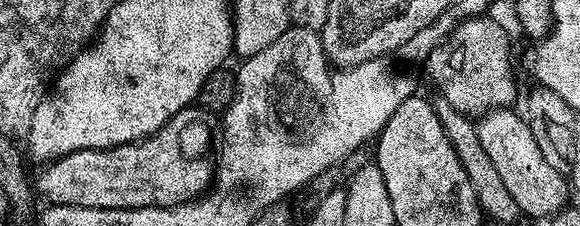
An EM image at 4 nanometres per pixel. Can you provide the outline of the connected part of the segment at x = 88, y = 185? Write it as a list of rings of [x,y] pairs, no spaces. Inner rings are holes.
[[[200,109],[181,110],[163,129],[156,130],[150,138],[143,138],[140,142],[128,142],[109,150],[76,150],[57,158],[40,167],[37,178],[35,176],[36,193],[45,197],[44,201],[49,204],[108,210],[138,210],[144,206],[180,206],[183,202],[192,202],[206,193],[211,178],[210,163],[209,166],[205,162],[197,163],[197,121],[201,117]]]

